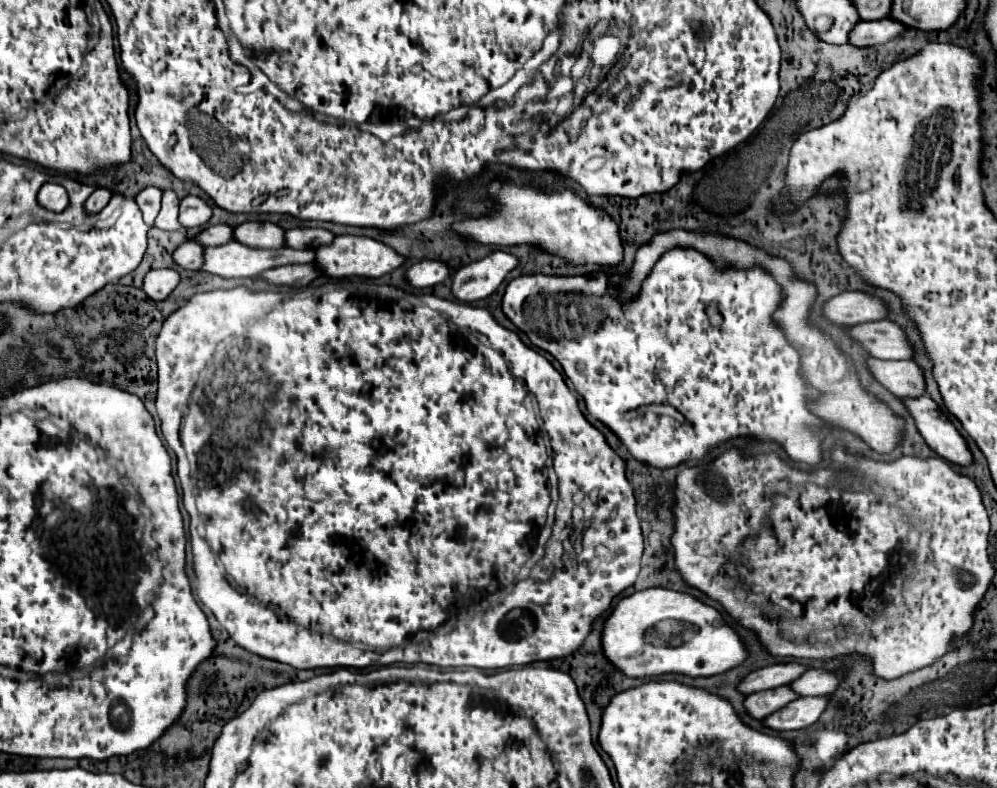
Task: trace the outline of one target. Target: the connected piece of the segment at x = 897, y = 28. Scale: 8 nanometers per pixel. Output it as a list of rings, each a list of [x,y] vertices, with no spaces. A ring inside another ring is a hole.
[[[872,20],[872,22],[860,22],[856,28],[850,32],[850,44],[854,46],[878,46],[886,44],[900,34],[906,32],[906,26],[898,24],[898,20]]]

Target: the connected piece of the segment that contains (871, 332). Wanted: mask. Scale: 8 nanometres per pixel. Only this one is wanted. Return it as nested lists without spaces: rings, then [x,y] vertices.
[[[878,320],[878,322],[852,326],[850,336],[858,340],[874,358],[908,360],[908,358],[914,358],[916,354],[904,330],[890,320]]]

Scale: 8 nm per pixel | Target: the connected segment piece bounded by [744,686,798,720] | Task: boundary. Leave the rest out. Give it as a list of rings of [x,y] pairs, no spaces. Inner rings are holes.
[[[778,686],[772,690],[762,690],[762,692],[754,692],[746,698],[744,706],[750,712],[752,718],[766,718],[770,714],[774,714],[776,710],[784,708],[788,702],[796,700],[798,694],[790,688],[790,686]]]

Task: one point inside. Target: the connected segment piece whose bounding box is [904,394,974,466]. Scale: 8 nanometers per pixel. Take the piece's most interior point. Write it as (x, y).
(941, 435)

